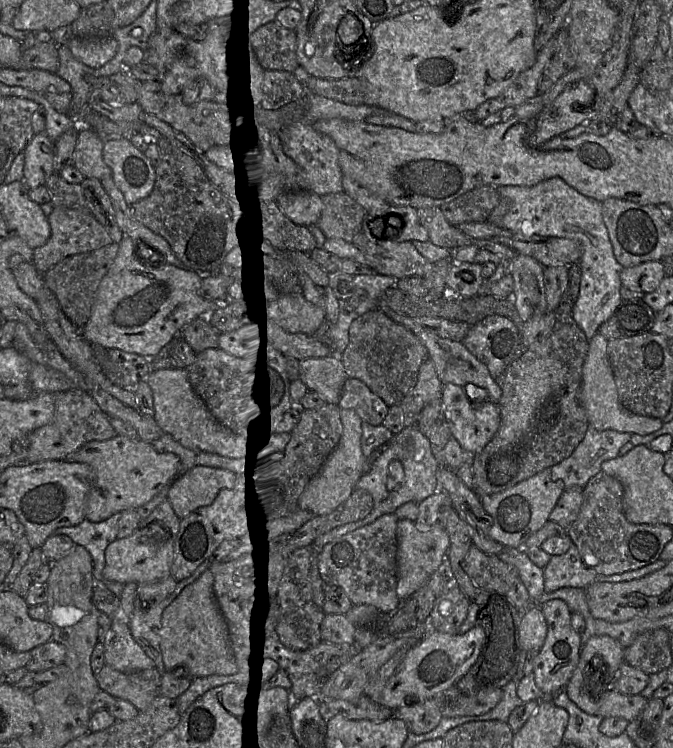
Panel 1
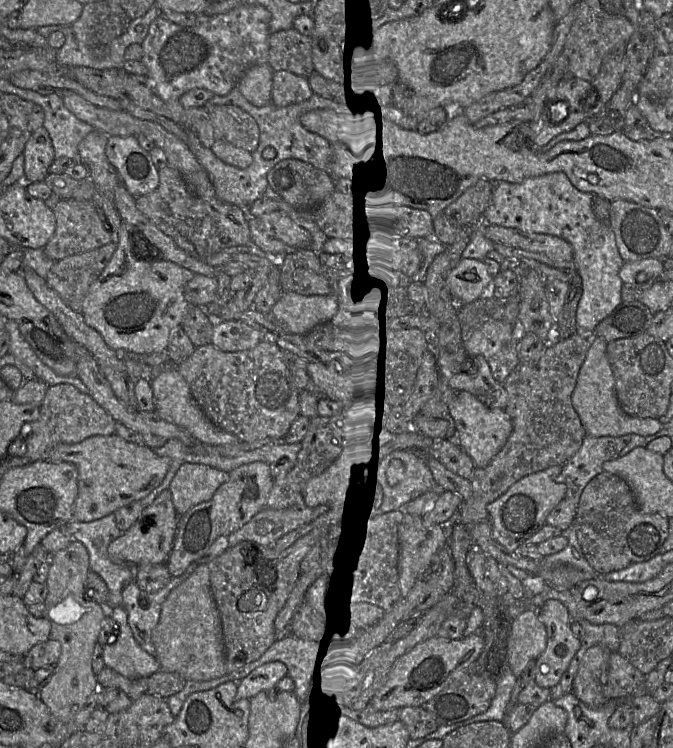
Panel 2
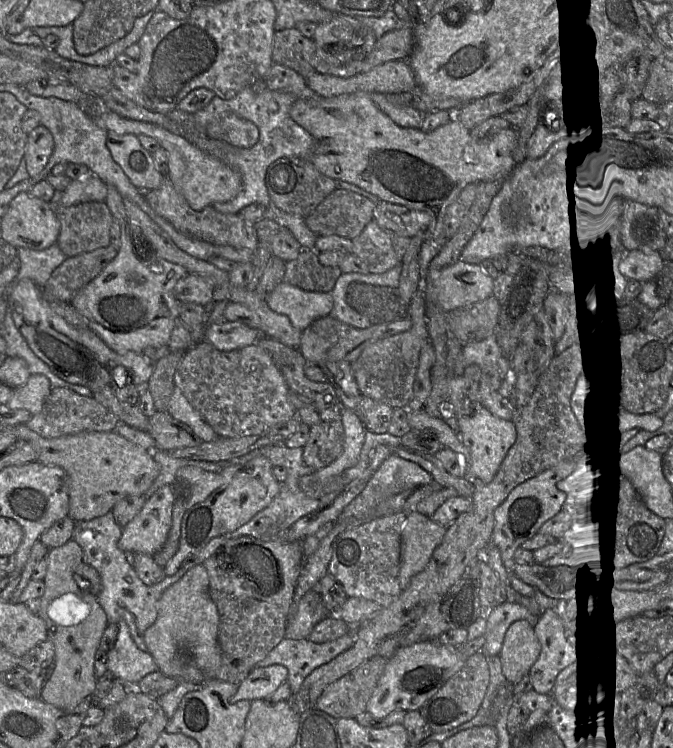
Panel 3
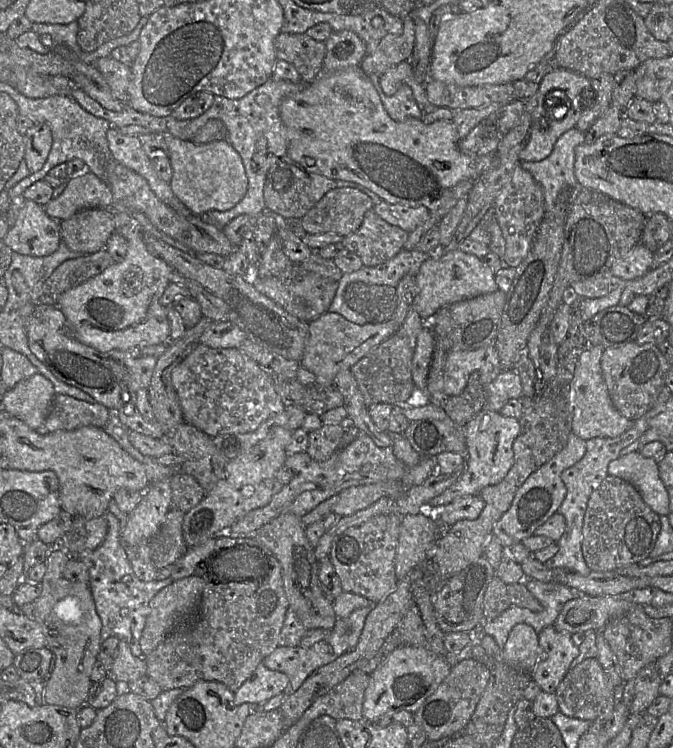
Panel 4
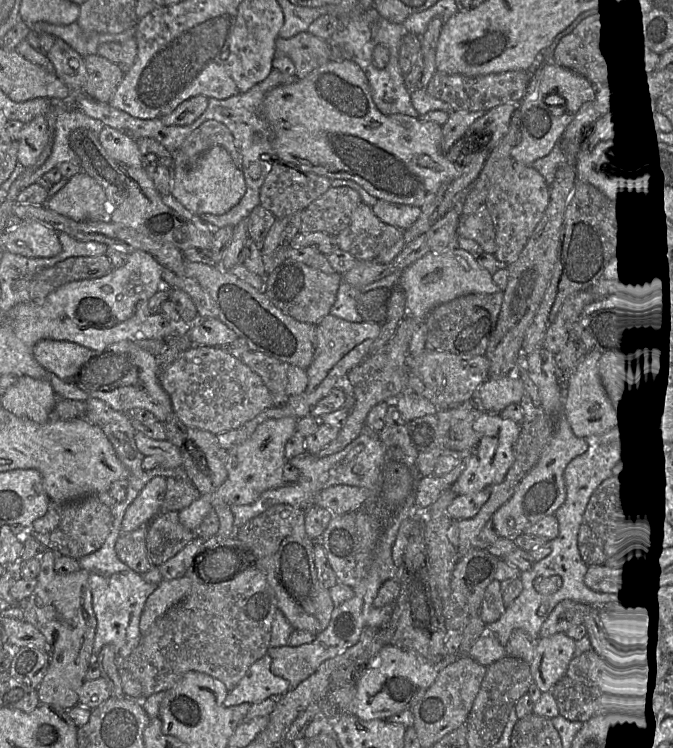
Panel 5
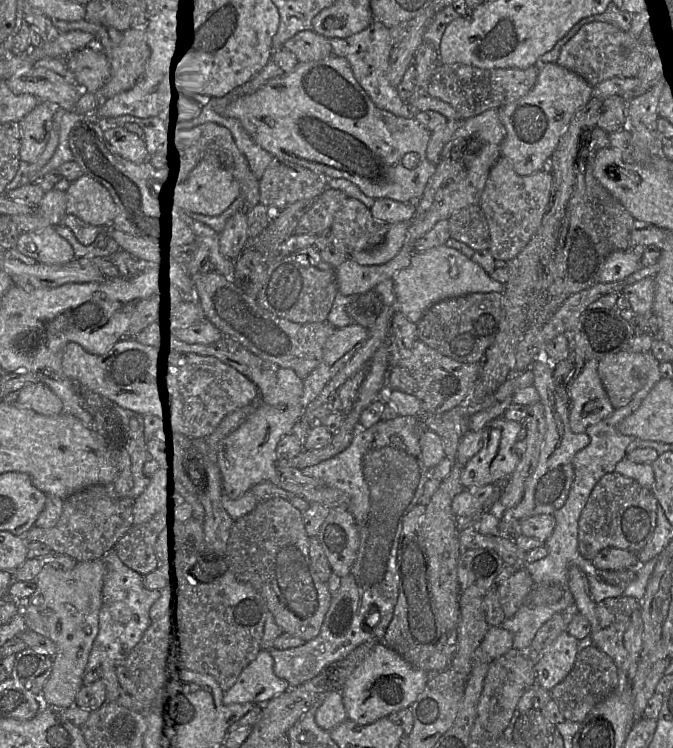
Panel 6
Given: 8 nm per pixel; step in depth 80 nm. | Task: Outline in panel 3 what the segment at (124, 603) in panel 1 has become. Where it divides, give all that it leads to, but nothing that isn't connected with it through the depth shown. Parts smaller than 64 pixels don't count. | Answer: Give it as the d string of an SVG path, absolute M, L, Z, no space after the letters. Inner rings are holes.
M125 621L118 623L119 633L114 646L106 653L109 674L130 687L146 675L158 670L152 655L140 650L131 637Z

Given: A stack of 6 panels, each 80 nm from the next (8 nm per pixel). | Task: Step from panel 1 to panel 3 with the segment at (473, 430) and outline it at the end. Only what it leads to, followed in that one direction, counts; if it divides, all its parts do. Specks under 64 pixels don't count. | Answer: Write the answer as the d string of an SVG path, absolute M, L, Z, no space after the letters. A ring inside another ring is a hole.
M477 402L476 410L472 415L458 418L459 436L467 447L471 462L468 468L468 476L484 483L491 482L497 474L509 449L517 438L517 428L512 419L500 418L491 413L481 403Z

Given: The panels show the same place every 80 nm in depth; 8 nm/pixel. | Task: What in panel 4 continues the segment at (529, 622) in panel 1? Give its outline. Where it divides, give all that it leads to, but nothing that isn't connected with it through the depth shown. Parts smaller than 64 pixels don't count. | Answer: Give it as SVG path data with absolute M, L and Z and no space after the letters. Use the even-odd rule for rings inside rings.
M526 623L515 625L502 648L502 660L511 666L531 673L539 655L539 637Z

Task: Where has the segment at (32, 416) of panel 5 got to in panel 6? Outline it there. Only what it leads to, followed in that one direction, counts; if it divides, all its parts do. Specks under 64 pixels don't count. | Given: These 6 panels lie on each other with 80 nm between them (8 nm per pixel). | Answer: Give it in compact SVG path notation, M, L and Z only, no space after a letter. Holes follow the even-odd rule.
M41 382L27 383L16 391L14 403L46 416L53 416L63 412L60 399L49 387Z

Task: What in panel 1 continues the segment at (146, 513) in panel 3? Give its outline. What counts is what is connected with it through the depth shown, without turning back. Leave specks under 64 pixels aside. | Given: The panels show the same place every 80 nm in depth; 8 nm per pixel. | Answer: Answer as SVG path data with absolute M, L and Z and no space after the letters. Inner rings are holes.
M167 499L162 501L149 516L140 519L138 527L131 535L116 539L106 547L103 578L122 584L140 584L160 581L170 576L169 564L179 522L180 518L170 502Z

